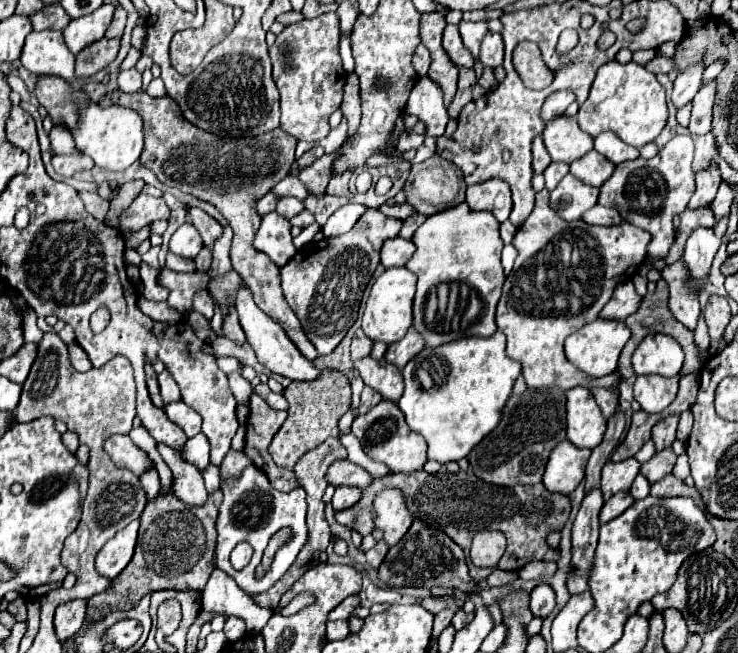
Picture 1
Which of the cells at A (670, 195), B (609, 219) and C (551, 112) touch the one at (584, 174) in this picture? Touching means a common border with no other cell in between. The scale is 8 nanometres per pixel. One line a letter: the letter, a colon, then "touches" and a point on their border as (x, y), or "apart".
A: touches (608, 177)
B: apart
C: apart

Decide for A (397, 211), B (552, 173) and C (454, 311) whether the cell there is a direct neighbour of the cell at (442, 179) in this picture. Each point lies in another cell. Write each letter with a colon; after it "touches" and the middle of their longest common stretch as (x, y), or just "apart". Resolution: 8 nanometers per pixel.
A: touches (411, 205)
B: apart
C: touches (445, 209)

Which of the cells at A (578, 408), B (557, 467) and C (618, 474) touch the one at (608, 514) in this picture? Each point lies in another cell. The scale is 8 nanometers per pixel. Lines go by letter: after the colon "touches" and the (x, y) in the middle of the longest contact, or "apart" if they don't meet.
A: apart
B: apart
C: touches (616, 493)

